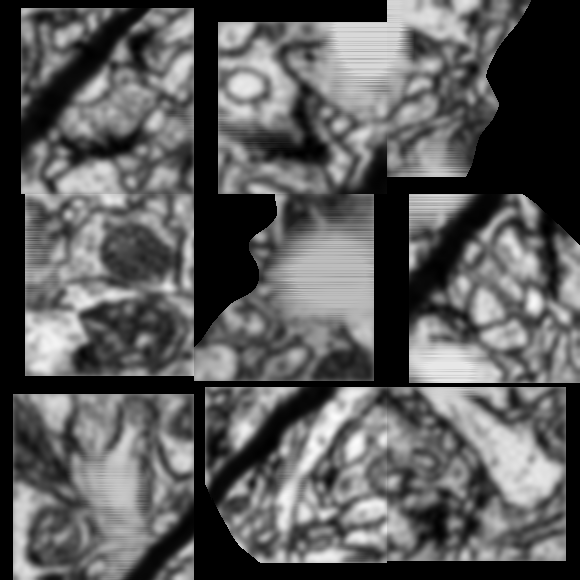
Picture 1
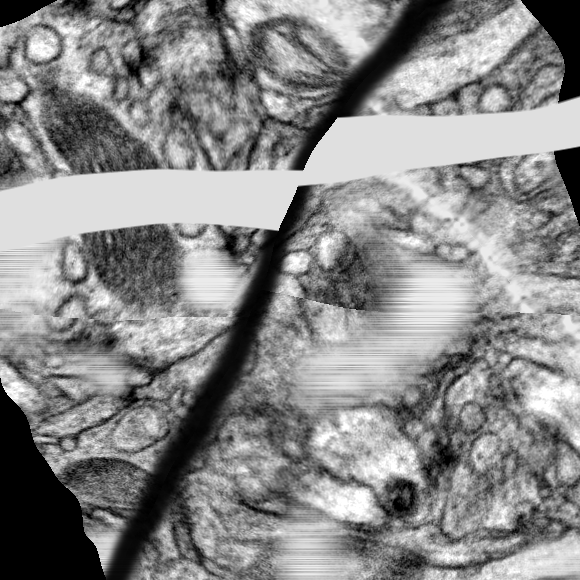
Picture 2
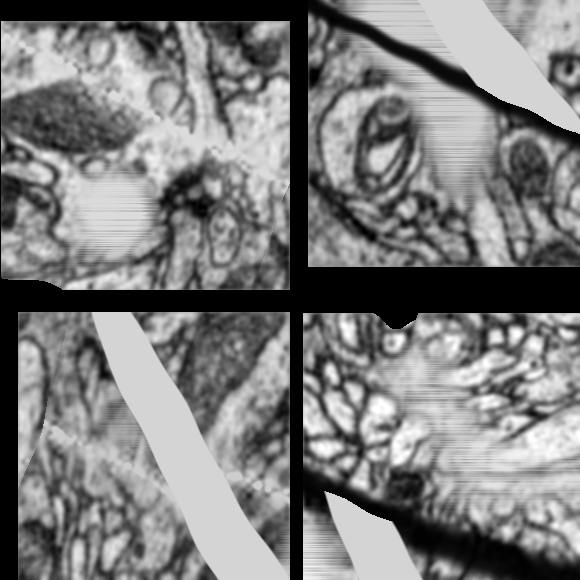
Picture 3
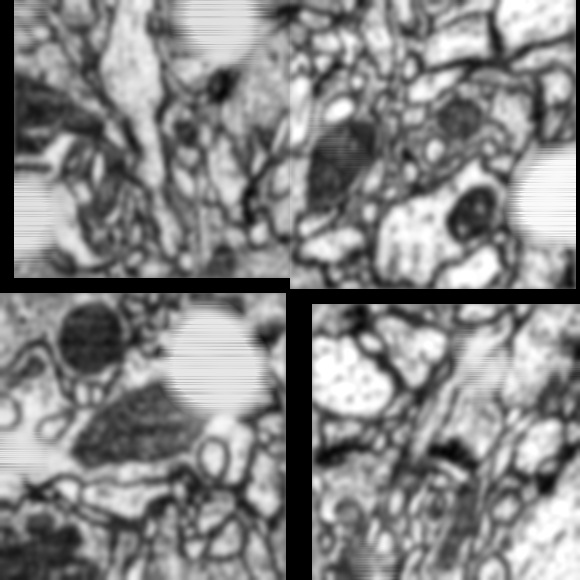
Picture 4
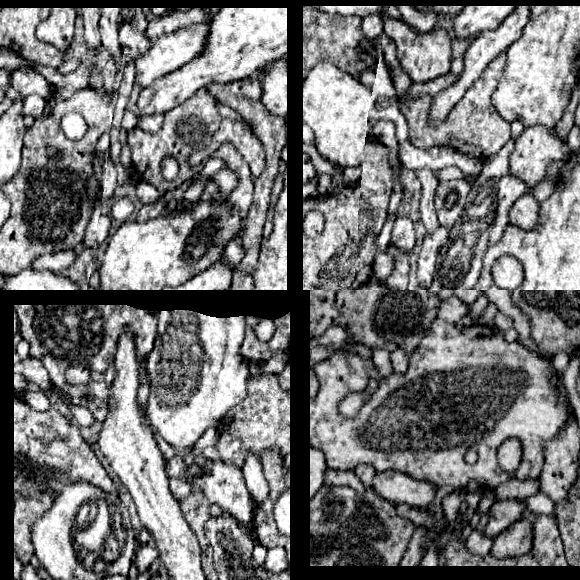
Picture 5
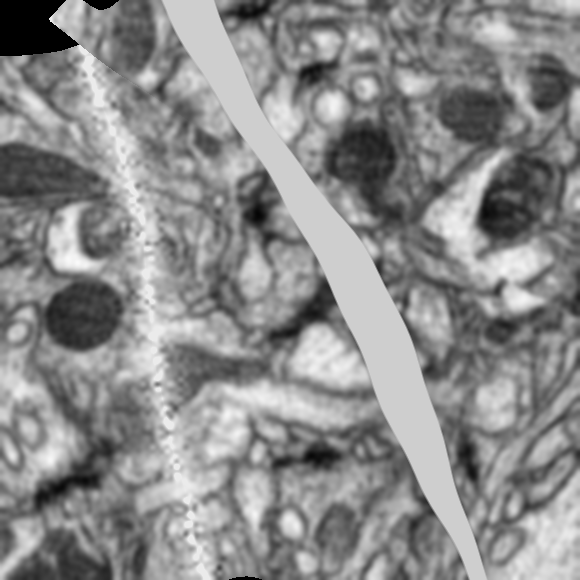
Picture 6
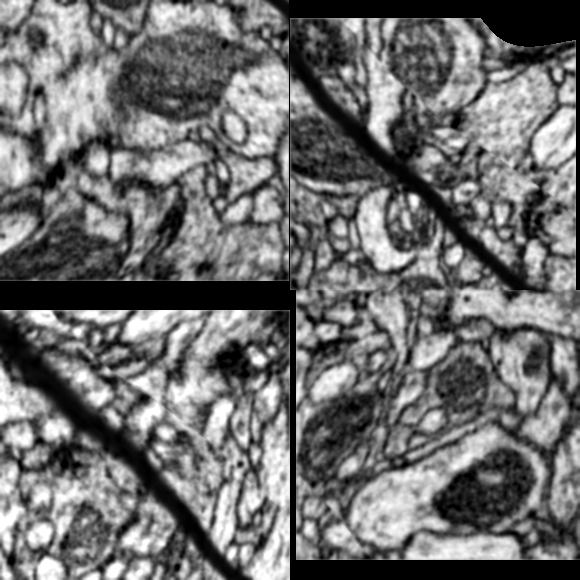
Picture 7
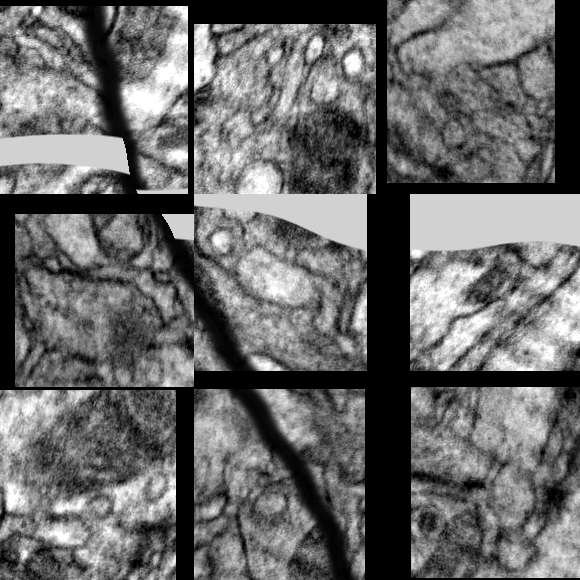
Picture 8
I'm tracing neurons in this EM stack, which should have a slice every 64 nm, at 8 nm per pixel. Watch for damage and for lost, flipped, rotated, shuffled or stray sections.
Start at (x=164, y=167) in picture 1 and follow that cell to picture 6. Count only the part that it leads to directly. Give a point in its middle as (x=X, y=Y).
(x=428, y=314)

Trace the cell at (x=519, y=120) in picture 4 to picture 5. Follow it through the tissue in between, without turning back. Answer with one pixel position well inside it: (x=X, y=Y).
(x=237, y=134)

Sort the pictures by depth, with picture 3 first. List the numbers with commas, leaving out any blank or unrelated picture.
3, 2, 8, 5, 4, 7, 6, 1

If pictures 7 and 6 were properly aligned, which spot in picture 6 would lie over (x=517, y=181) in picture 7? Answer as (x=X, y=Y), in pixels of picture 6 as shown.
(x=229, y=160)

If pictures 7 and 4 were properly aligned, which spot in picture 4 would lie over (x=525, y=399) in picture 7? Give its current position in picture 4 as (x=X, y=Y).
(x=518, y=131)

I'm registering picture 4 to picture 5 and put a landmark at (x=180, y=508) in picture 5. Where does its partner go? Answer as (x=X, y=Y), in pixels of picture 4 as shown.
(x=173, y=178)

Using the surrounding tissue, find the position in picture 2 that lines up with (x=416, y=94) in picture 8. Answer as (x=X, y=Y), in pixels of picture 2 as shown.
(x=495, y=394)

